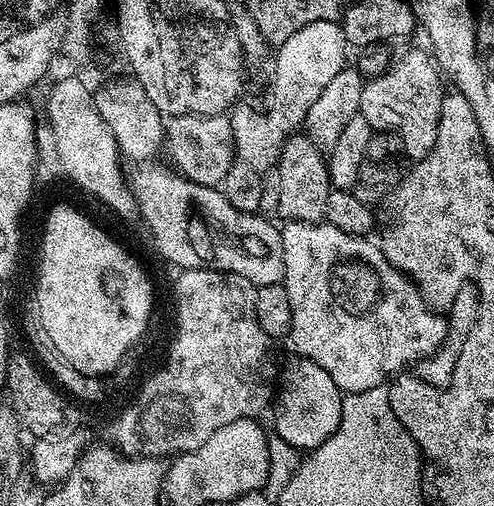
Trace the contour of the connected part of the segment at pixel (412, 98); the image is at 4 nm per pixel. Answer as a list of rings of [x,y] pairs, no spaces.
[[[424,51],[400,54],[387,71],[368,78],[363,84],[358,112],[376,132],[392,131],[403,142],[403,151],[411,161],[425,158],[433,149],[445,94],[441,72],[434,58]]]

